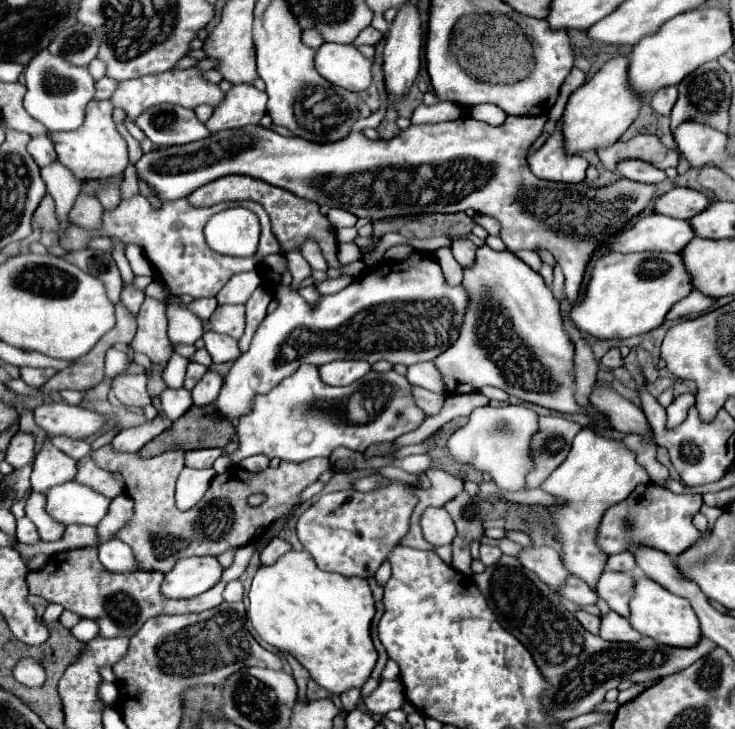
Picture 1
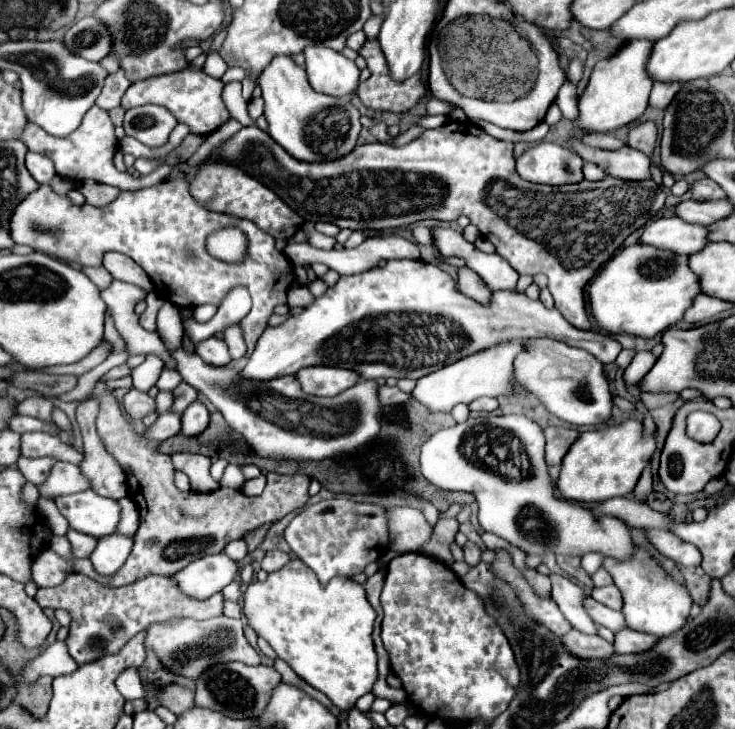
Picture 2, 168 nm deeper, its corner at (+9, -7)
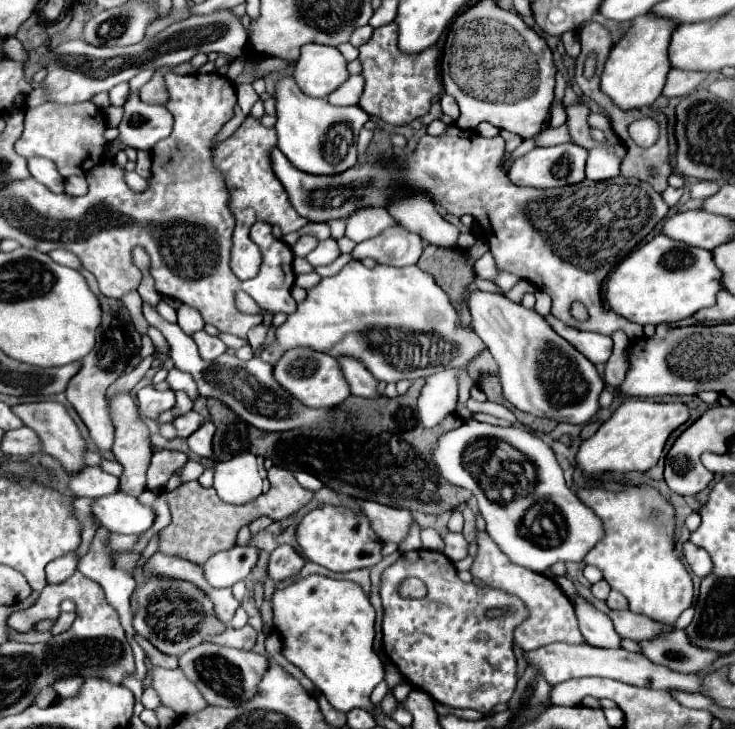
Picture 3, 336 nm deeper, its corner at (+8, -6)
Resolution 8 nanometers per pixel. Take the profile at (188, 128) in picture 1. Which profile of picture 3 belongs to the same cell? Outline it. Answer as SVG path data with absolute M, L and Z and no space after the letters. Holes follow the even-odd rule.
M130 95L124 105L124 117L118 125L120 135L106 145L108 155L116 155L120 145L150 151L172 131L172 115L160 105L146 105L138 95Z

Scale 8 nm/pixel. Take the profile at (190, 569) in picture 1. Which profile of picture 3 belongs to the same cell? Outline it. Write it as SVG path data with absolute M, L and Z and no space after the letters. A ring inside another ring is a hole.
M236 545L230 551L216 553L202 565L208 583L216 587L232 587L236 581L246 579L258 561L258 553L260 549L254 545Z

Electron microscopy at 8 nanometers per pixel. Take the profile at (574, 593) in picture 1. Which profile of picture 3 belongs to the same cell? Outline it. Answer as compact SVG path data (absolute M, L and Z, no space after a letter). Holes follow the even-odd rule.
M612 611L610 619L614 623L616 633L632 641L654 639L664 629L664 623L652 621L650 617L644 617L644 615L636 615L632 611Z

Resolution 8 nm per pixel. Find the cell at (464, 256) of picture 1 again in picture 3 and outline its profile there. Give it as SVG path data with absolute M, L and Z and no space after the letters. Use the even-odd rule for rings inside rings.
M476 289L466 303L472 315L470 325L498 365L498 379L506 401L542 419L566 423L588 423L594 419L600 409L598 397L604 389L604 381L596 373L596 367L564 341L542 315L524 309L504 295L480 293Z

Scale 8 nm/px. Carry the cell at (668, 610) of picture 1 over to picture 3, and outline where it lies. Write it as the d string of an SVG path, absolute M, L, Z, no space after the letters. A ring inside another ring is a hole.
M626 485L618 493L584 487L576 495L604 525L602 541L588 551L584 563L602 569L610 587L628 599L632 613L666 621L666 627L674 625L680 613L692 605L694 593L692 577L674 549L676 509L650 485Z

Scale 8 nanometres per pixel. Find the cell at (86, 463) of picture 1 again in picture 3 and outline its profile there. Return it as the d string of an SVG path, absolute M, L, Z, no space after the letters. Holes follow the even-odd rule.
M98 297L102 309L102 321L96 331L96 345L94 349L82 359L80 371L70 379L66 387L66 397L82 417L84 425L90 431L92 441L98 449L110 451L114 441L114 425L110 421L108 403L106 403L106 389L122 375L130 373L140 363L140 333L134 329L134 323L120 303L120 299L112 297Z

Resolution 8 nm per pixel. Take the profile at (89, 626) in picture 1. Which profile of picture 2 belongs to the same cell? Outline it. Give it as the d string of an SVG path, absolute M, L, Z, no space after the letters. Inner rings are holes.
M57 640L33 662L27 662L21 676L25 678L27 684L33 684L39 676L53 676L55 678L57 674L67 674L67 672L73 672L75 668L77 668L77 662L69 656L67 644Z

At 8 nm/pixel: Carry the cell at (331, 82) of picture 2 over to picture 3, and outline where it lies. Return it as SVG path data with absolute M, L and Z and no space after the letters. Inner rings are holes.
M304 45L294 67L294 79L306 95L326 97L348 79L346 59L336 47Z

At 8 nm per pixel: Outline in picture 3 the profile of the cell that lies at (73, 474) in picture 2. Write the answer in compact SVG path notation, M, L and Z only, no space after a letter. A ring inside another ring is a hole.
M86 467L76 475L70 475L70 489L78 497L104 497L116 493L120 479L102 471L100 467Z

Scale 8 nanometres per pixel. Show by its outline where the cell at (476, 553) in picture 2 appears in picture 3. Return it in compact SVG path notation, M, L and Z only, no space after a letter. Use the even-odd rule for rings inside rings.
M448 533L444 537L444 555L450 559L450 561L460 561L466 557L466 549L468 549L468 543L464 539L462 533Z

